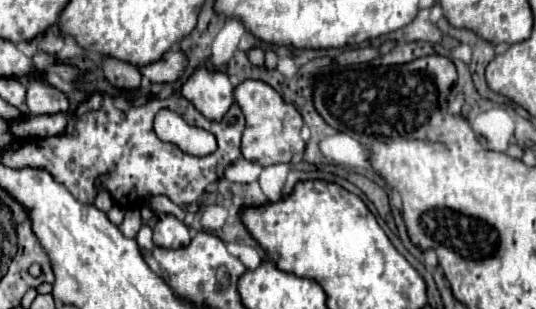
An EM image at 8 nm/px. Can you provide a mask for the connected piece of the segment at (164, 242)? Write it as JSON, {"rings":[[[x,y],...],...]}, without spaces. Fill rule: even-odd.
{"rings":[[[162,216],[154,226],[154,244],[162,248],[182,248],[190,242],[190,230],[174,216]]]}

